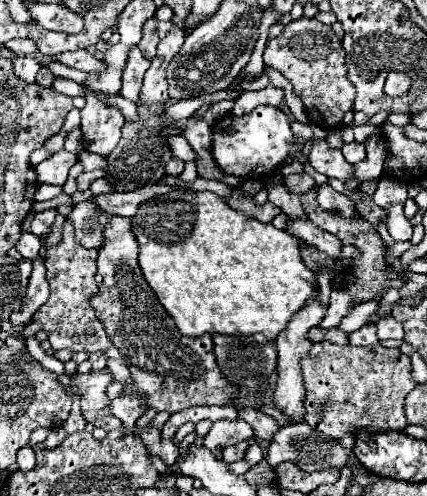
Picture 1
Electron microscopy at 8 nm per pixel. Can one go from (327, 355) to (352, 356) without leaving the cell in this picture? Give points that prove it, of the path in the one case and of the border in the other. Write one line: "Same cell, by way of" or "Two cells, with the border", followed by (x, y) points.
Same cell, by way of (338, 354)

